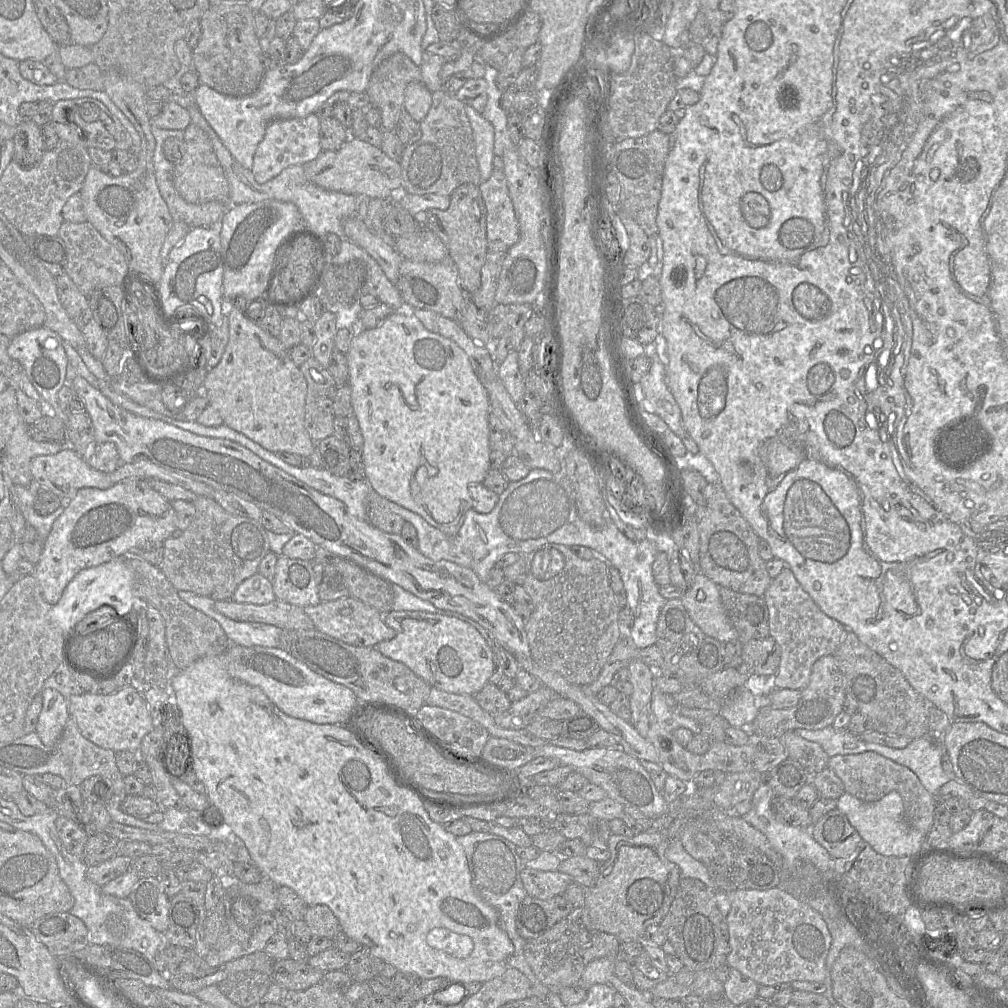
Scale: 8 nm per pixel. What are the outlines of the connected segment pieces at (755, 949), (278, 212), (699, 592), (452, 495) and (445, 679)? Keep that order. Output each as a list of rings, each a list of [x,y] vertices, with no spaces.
[[[779,887],[726,893],[731,903],[726,917],[729,934],[726,965],[758,985],[777,986],[793,981],[823,983],[831,936],[816,910]]]
[[[269,199],[260,202],[229,206],[220,223],[223,258],[223,298],[234,299],[238,296],[243,296],[247,300],[258,301],[263,296],[268,286],[278,248],[300,226],[304,226],[302,216],[298,208],[291,202]]]
[[[701,572],[695,573],[691,586],[681,599],[691,619],[705,634],[722,643],[738,640],[738,632],[721,601],[719,586]]]
[[[397,311],[389,315],[379,326],[355,333],[350,341],[349,351],[345,355],[348,363],[348,384],[351,388],[353,415],[359,422],[364,439],[361,455],[366,481],[380,496],[420,515],[431,526],[443,533],[456,535],[464,522],[466,512],[473,508],[469,486],[483,483],[490,469],[489,399],[487,391],[475,373],[467,354],[452,340],[427,330],[422,322],[409,311]]]
[[[404,610],[384,613],[383,620],[395,630],[396,635],[391,640],[378,643],[376,649],[406,665],[430,687],[474,696],[489,682],[495,669],[494,651],[469,623],[452,616]]]

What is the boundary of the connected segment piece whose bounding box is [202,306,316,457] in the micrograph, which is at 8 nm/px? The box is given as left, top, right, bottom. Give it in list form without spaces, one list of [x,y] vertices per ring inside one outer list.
[[[233,306],[228,314],[229,340],[221,360],[206,374],[202,394],[209,405],[221,415],[224,425],[245,435],[264,449],[291,452],[309,457],[315,444],[304,426],[307,382],[299,367],[292,361],[289,351],[279,338],[270,335],[257,322],[250,320],[244,312]]]

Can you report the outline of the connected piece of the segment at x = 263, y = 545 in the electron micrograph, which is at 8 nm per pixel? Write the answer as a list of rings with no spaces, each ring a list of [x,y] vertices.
[[[197,496],[196,499],[193,501],[193,504],[196,510],[193,522],[185,531],[183,531],[183,534],[180,537],[174,538],[171,536],[164,541],[162,546],[163,559],[158,567],[165,574],[167,579],[171,582],[171,584],[177,591],[189,591],[200,596],[210,597],[215,601],[232,600],[233,594],[238,585],[242,583],[245,579],[258,572],[258,566],[261,560],[270,551],[266,529],[262,526],[260,521],[256,521],[245,516],[238,516],[228,513],[213,498]]]

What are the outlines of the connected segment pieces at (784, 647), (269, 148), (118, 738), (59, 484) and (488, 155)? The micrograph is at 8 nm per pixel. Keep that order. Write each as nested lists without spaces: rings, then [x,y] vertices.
[[[788,566],[772,579],[763,599],[769,612],[770,636],[781,649],[774,686],[802,690],[809,683],[813,664],[825,655],[834,654],[846,634],[846,628],[837,620],[827,616],[817,606]]]
[[[316,113],[303,118],[275,119],[266,127],[253,158],[251,172],[257,183],[263,184],[277,177],[284,169],[315,160],[322,152],[320,144],[320,119]]]
[[[132,684],[112,694],[84,692],[68,699],[69,717],[74,719],[82,736],[95,745],[117,751],[138,753],[142,739],[153,729],[153,720],[141,688]]]
[[[69,445],[56,454],[34,457],[30,472],[37,484],[66,501],[82,488],[104,490],[114,485],[109,474],[90,467]]]
[[[465,105],[465,112],[473,130],[475,153],[481,181],[486,181],[494,169],[494,127],[481,113],[477,112],[470,105]]]

